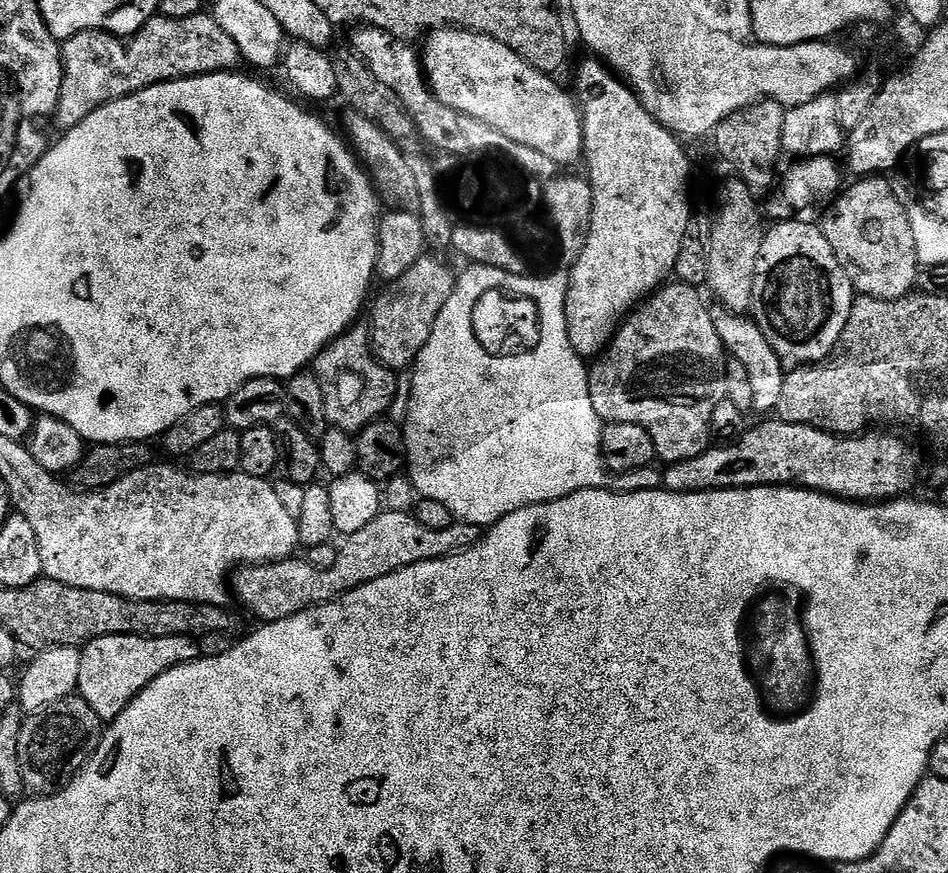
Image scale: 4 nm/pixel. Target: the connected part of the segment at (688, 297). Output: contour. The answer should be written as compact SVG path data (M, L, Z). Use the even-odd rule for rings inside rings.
M679 282L653 292L617 328L616 335L591 365L588 374L590 398L601 421L642 426L650 434L656 455L661 461L664 459L665 465L698 458L698 454L707 450L712 440L710 417L718 402L729 395L728 368L724 365L726 349L720 341L713 313L708 313L703 298L696 292L699 291L693 285Z

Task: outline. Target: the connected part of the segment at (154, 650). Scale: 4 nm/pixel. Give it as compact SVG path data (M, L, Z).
M107 636L91 640L80 653L76 687L78 694L98 714L101 722L111 722L154 678L178 664L188 664L201 655L190 636Z

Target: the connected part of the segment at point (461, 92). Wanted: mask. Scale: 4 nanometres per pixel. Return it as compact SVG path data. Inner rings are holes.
M437 28L423 44L422 67L429 89L443 104L450 106L450 110L458 110L462 114L470 114L470 118L478 118L478 122L486 122L486 126L498 130L498 134L506 134L510 142L518 142L522 146L530 146L530 150L538 150L538 154L546 154L546 158L550 158L557 166L581 163L584 155L584 125L580 109L573 97L569 93L568 97L552 81L555 79L549 73L540 72L527 64L514 50L510 50L510 46L466 28Z

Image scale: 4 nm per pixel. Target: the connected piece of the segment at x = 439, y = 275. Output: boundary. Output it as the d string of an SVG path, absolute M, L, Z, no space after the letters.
M432 254L421 256L410 270L406 270L406 274L402 274L402 278L391 281L385 287L388 289L377 298L376 305L375 300L371 305L372 352L388 368L411 369L422 346L430 342L430 330L434 330L434 322L438 314L442 314L442 306L446 306L446 298L450 298L457 277L457 273L451 272L440 260Z

